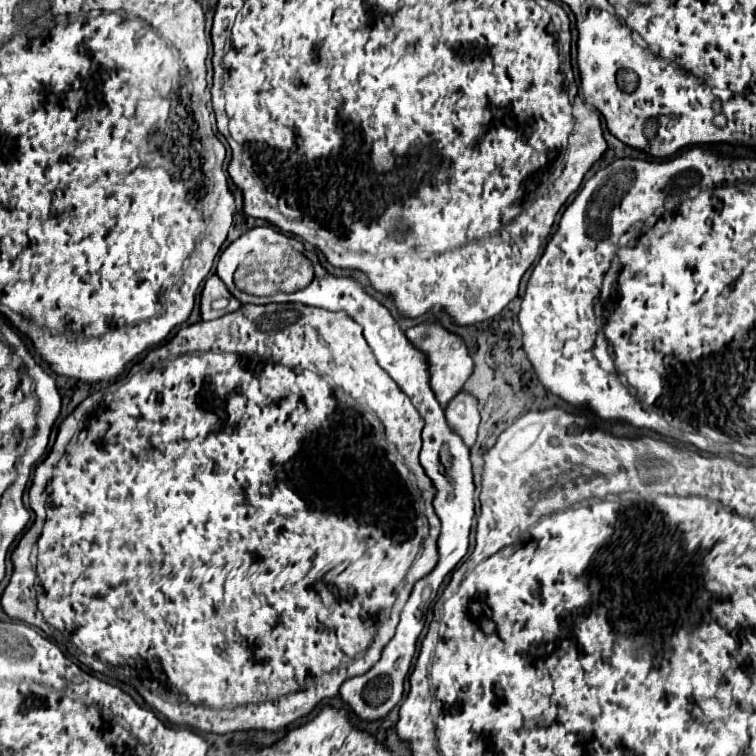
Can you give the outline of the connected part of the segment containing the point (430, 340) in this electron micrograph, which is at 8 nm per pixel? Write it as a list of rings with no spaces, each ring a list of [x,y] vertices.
[[[423,322],[423,324],[417,324],[417,326],[409,328],[405,334],[407,334],[407,338],[421,352],[425,352],[425,356],[429,360],[431,388],[433,388],[437,400],[441,402],[441,406],[447,406],[447,402],[463,388],[465,380],[473,372],[473,360],[471,360],[471,356],[467,352],[467,346],[463,342],[463,338],[457,336],[457,334],[453,334],[453,332],[449,332],[439,322]]]

